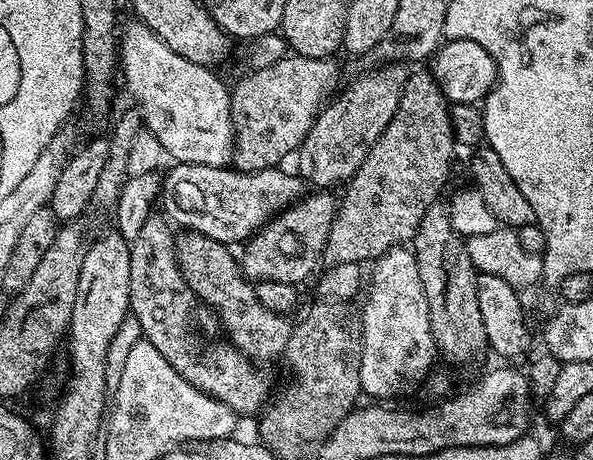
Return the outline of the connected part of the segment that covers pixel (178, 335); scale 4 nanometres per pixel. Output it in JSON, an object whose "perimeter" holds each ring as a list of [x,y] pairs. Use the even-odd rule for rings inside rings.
{"perimeter":[[[152,213],[151,217],[139,224],[137,236],[129,242],[130,313],[140,325],[142,337],[153,344],[153,348],[157,348],[157,352],[161,352],[161,356],[165,356],[168,364],[178,374],[185,376],[189,384],[221,400],[221,404],[225,404],[237,416],[258,415],[268,405],[273,394],[271,378],[263,371],[266,369],[226,341],[217,343],[208,354],[200,358],[195,351],[195,341],[199,338],[195,331],[197,299],[182,278],[175,255],[176,237],[172,223],[162,213]]]}

